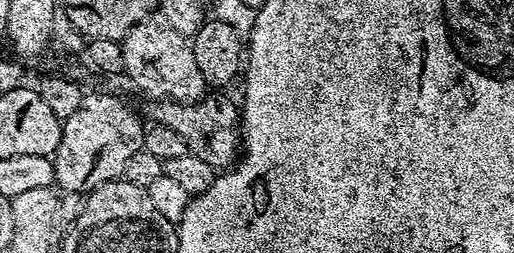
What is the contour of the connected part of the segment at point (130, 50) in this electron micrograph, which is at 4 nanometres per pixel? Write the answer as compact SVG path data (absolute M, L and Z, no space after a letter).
M165 16L146 17L123 36L121 44L125 73L131 76L131 81L137 88L149 93L151 98L198 101L204 96L209 82L203 78L201 67L197 65L194 44L187 35L177 31Z

